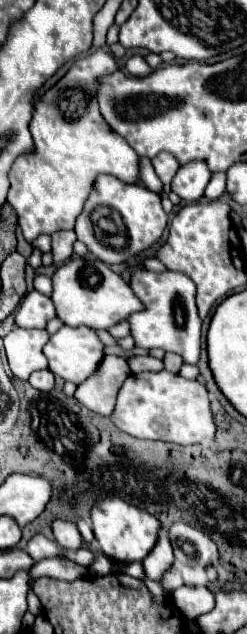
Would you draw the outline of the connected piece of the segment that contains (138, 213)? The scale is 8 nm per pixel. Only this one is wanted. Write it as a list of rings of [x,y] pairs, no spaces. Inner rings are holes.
[[[100,175],[96,177],[94,185],[92,185],[92,193],[88,195],[88,201],[84,203],[84,209],[80,213],[80,217],[76,219],[76,235],[80,241],[86,243],[88,251],[92,255],[96,255],[98,259],[102,259],[104,263],[122,263],[126,261],[128,257],[132,255],[138,255],[140,251],[144,251],[146,247],[154,245],[162,231],[166,229],[166,223],[168,223],[168,215],[164,213],[162,205],[160,205],[160,197],[152,191],[148,191],[146,187],[142,185],[136,185],[136,183],[124,183],[112,175]],[[98,205],[106,205],[106,207],[112,207],[116,211],[120,211],[122,219],[124,219],[124,225],[126,225],[126,233],[128,233],[128,245],[124,249],[112,249],[108,245],[102,245],[96,237],[94,237],[94,231],[92,231],[92,221],[90,221],[90,213],[94,207]]]

